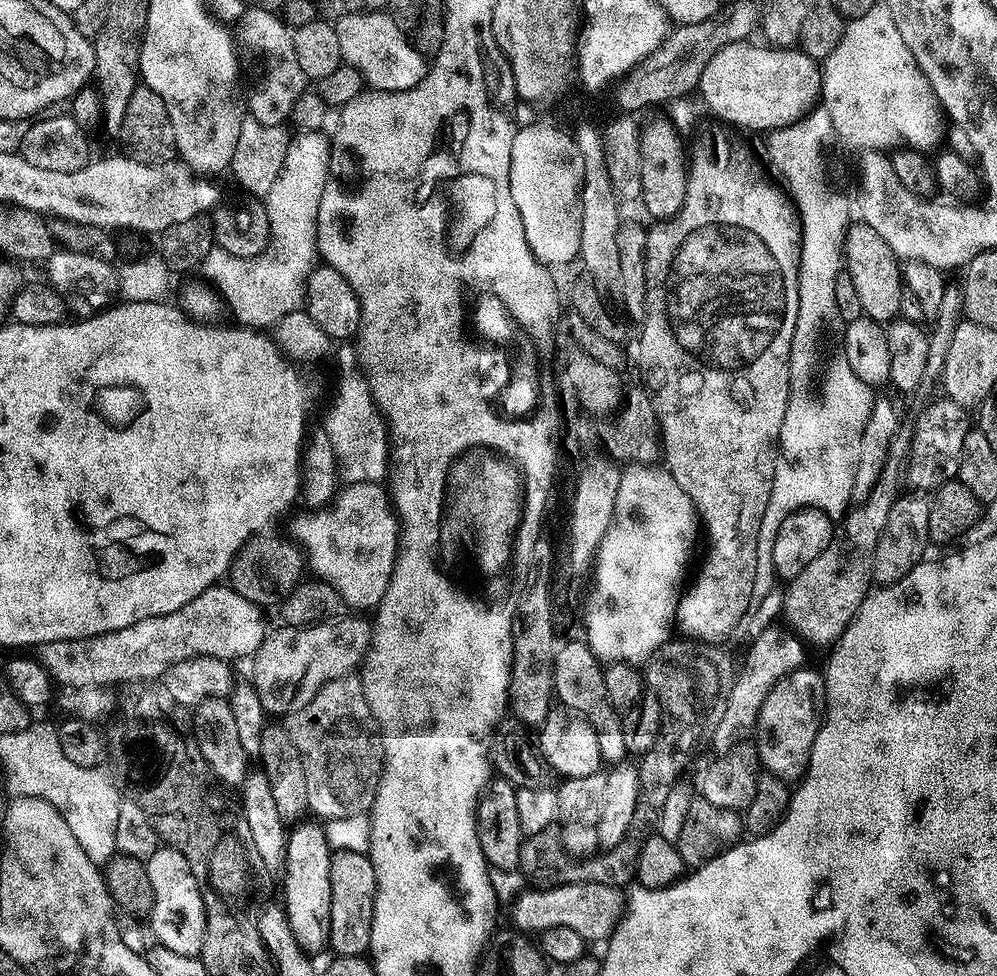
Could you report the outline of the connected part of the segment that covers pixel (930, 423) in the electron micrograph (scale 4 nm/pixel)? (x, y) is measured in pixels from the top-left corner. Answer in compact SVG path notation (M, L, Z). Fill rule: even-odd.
M947 398L933 399L924 408L924 413L914 420L908 484L916 487L913 489L928 494L943 486L946 481L959 477L962 446L966 442L966 434L970 431L970 412L969 409L958 406L958 402Z

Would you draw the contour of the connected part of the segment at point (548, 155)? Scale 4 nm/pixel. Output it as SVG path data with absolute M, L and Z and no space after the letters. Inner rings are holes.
M544 120L516 128L514 146L510 146L510 194L514 198L514 206L518 206L522 230L526 230L526 242L539 264L568 264L579 257L582 236L580 184L583 181L582 156L571 131L563 132L558 125L547 124Z

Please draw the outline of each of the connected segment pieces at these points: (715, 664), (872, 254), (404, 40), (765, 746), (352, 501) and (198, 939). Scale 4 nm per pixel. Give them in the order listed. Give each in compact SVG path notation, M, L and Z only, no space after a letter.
M669 638L649 660L642 665L642 675L647 691L654 698L658 698L660 707L660 729L658 738L650 750L643 753L639 759L640 785L638 786L638 806L636 819L628 834L613 848L597 851L591 856L572 856L566 850L559 831L555 827L538 830L538 834L525 836L524 844L520 847L519 871L523 873L529 885L538 888L557 888L567 884L601 884L611 888L627 889L636 879L636 863L640 847L644 840L653 835L656 819L660 811L666 806L666 798L680 783L680 775L692 764L692 759L700 752L700 740L711 741L716 735L718 726L722 722L722 714L726 714L726 702L730 702L730 690L734 690L734 682L738 671L738 664L732 661L732 656L726 649L720 648L719 643L693 640L691 638Z
M863 222L856 224L851 227L843 247L842 260L850 282L854 282L854 290L858 290L864 316L884 326L901 315L900 303L906 300L906 289L902 283L902 261L894 254L894 250L890 250L890 246L886 246L886 242L882 242L879 234L870 230L870 226Z
M387 11L346 14L335 21L335 26L344 64L356 67L371 89L377 92L406 92L424 81L425 53L419 52L404 32L398 30L394 18Z
M807 666L788 672L766 694L762 710L756 719L754 751L760 757L765 772L772 772L786 782L796 782L807 773L810 752L820 730L824 710L824 677Z
M383 483L350 484L339 489L330 510L308 515L293 522L291 533L306 553L307 567L339 592L349 609L377 608L386 586L390 586L396 553L400 551L402 527L389 489Z
M167 846L157 848L154 855L147 860L150 886L154 886L154 906L150 923L156 935L155 943L177 954L199 957L202 946L209 939L209 909L204 908L205 893L194 878L190 862L178 850Z

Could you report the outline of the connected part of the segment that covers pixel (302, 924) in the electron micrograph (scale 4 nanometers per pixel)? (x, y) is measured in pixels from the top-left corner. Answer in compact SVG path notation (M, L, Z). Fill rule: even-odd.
M297 823L297 828L288 832L288 849L282 873L286 892L284 909L298 946L309 954L315 954L325 951L330 934L330 862L333 850L319 823L304 823Z

